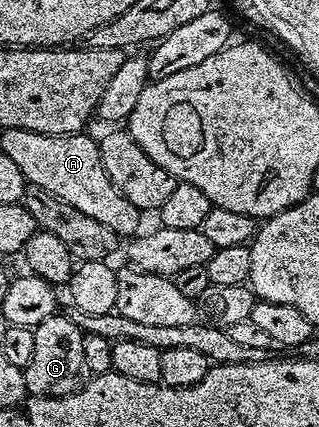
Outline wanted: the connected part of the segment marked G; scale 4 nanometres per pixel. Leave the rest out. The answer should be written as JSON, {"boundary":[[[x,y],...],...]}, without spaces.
{"boundary":[[[56,312],[49,320],[41,320],[32,330],[33,356],[22,369],[25,388],[33,398],[64,398],[82,390],[89,381],[85,364],[83,330],[67,318],[66,313]]]}

